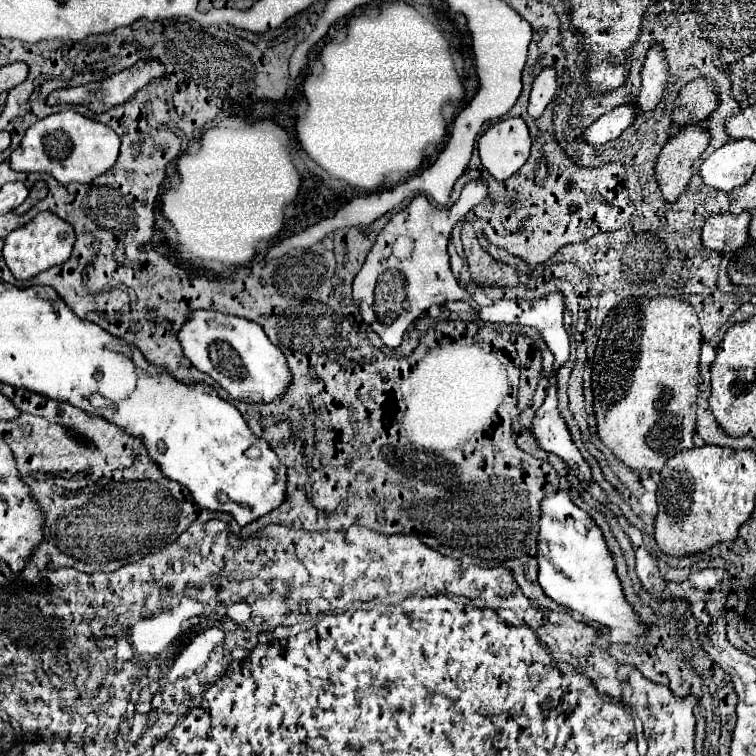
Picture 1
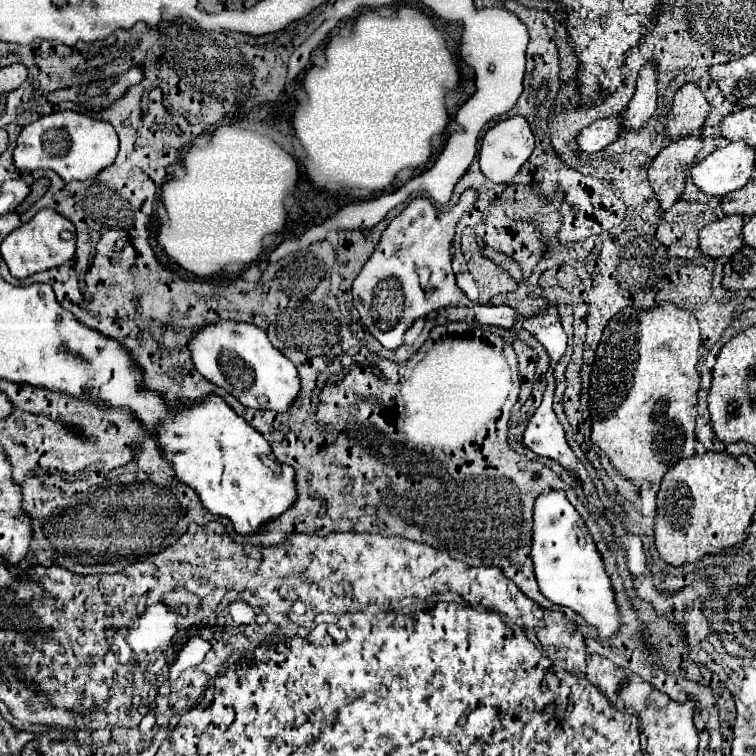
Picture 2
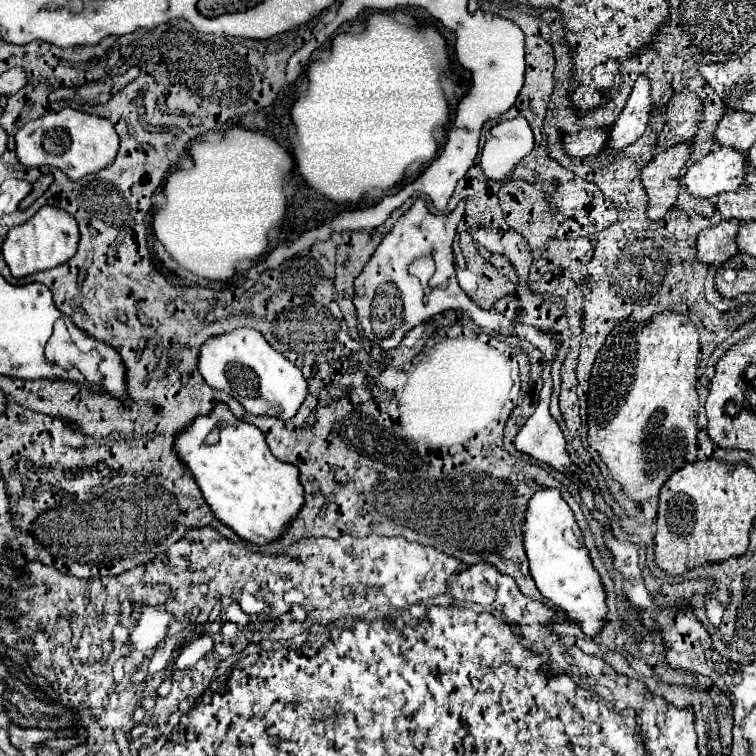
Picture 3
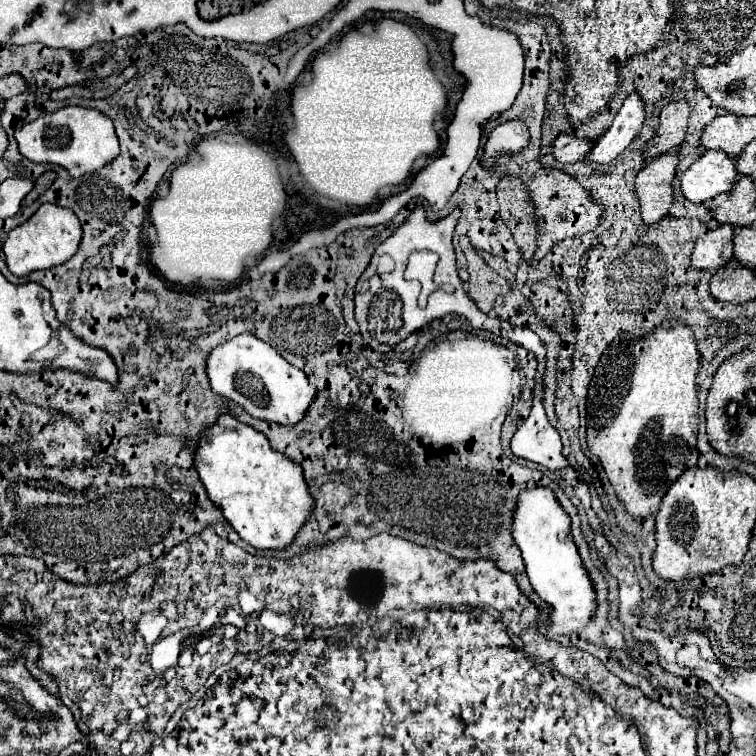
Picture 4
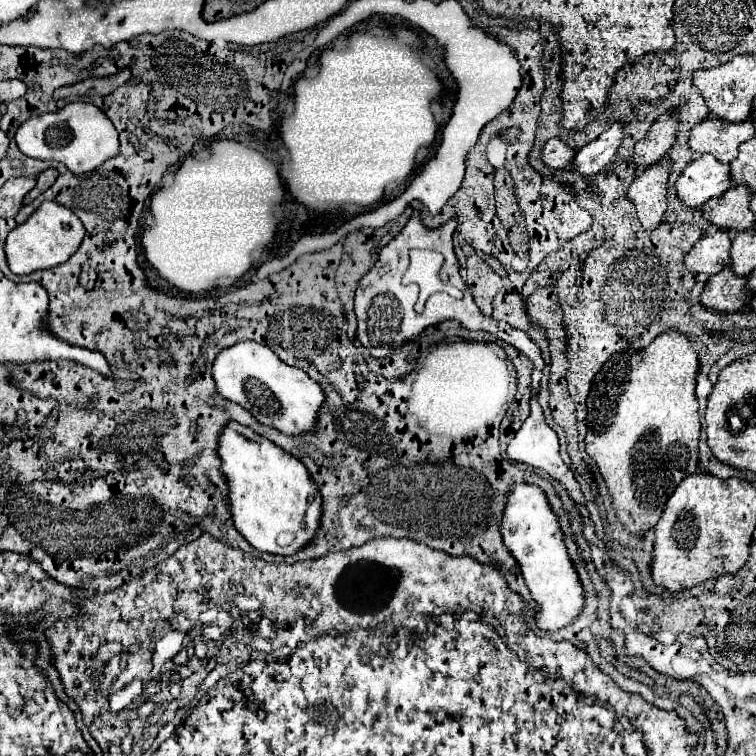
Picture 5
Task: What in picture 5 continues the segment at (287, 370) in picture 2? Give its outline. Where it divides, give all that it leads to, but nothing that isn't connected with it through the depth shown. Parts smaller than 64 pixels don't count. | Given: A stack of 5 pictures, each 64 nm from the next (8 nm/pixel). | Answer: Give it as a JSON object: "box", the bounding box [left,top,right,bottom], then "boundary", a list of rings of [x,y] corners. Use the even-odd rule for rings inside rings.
{"box":[212,342,326,436],"boundary":[[[238,342],[216,356],[212,368],[216,388],[222,398],[246,408],[260,424],[272,426],[288,436],[300,436],[316,428],[326,396],[304,370],[284,364],[270,348],[256,342]]]}

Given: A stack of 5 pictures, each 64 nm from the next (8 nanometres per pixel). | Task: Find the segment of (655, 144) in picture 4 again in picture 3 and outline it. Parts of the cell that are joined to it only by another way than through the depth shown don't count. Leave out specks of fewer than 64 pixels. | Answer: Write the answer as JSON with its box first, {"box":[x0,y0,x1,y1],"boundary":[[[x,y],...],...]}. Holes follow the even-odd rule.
{"box":[656,90,702,148],"boundary":[[[682,90],[680,94],[676,94],[666,106],[666,128],[662,128],[662,132],[658,134],[656,146],[670,148],[688,142],[698,128],[700,114],[702,104],[694,92]]]}

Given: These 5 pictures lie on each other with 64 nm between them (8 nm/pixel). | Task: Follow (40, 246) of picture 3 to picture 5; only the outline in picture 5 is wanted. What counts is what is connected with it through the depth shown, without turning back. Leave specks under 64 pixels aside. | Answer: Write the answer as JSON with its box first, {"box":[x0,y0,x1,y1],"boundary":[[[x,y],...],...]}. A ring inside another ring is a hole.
{"box":[6,202,84,274],"boundary":[[[42,202],[40,208],[20,226],[16,226],[6,238],[6,258],[8,266],[14,274],[30,274],[34,270],[54,268],[66,262],[82,244],[84,240],[84,224],[74,216],[74,212],[56,202]],[[70,224],[70,230],[64,228]]]}

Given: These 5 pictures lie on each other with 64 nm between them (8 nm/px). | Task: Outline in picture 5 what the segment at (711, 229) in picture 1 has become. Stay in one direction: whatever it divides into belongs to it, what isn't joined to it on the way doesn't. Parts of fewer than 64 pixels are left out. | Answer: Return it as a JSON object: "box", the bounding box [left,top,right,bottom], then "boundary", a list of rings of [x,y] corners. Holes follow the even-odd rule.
{"box":[684,230,730,276],"boundary":[[[718,230],[714,234],[706,234],[700,238],[690,252],[684,256],[684,266],[692,274],[706,274],[714,276],[730,264],[730,238],[726,230]]]}

